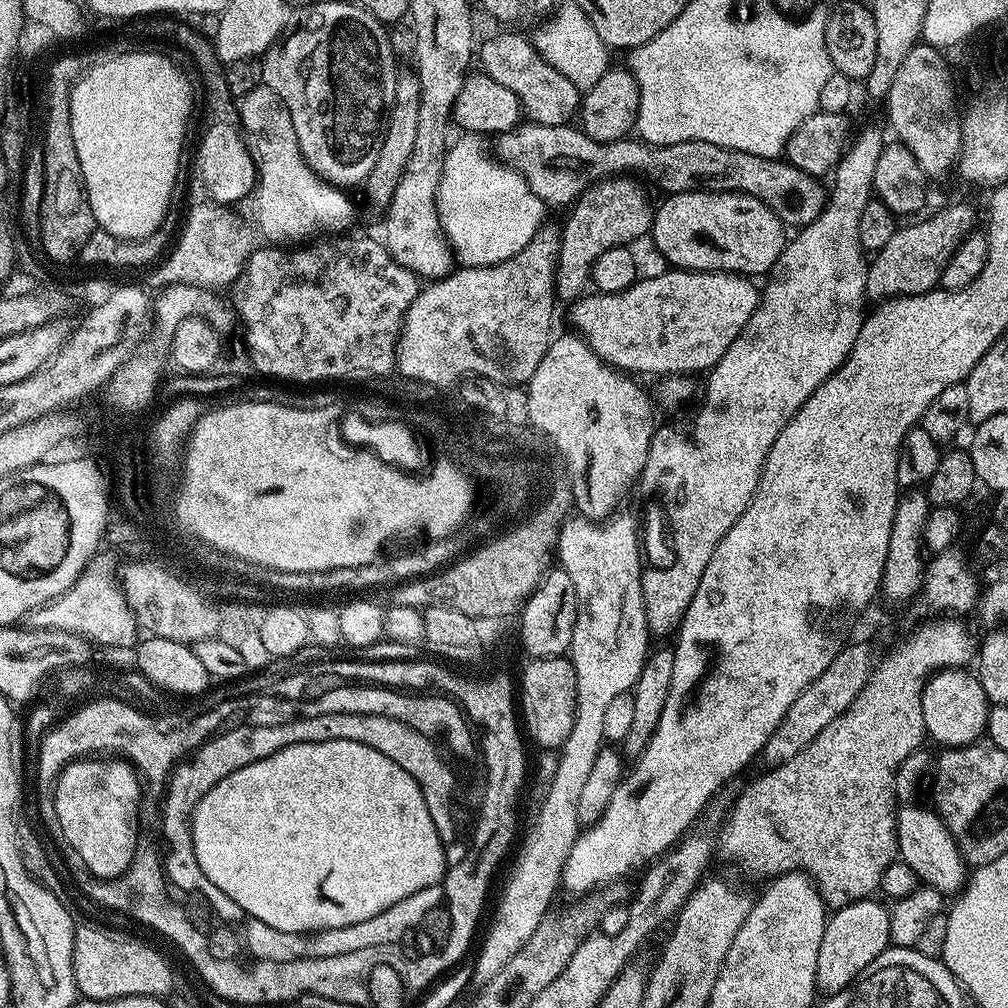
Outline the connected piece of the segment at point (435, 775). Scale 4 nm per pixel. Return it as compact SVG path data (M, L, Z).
M337 710L337 712L326 712L324 714L318 714L316 716L308 716L306 718L302 718L302 716L292 719L288 723L284 723L278 726L262 726L256 724L253 729L240 729L239 731L233 731L220 737L220 739L213 740L210 745L203 747L203 752L256 752L256 756L252 756L252 762L261 761L262 758L268 758L270 754L277 753L278 750L285 749L286 746L292 745L300 745L300 744L313 744L314 742L330 742L330 741L354 741L361 742L362 745L370 746L371 749L378 750L380 754L384 754L386 758L390 758L392 762L397 762L398 766L402 767L402 770L406 770L408 774L416 782L418 782L419 788L422 790L423 801L426 802L426 808L430 813L430 818L434 821L434 828L438 831L438 834L442 838L449 838L448 836L452 836L456 832L456 824L454 822L454 816L452 814L452 804L454 802L454 794L456 792L456 778L449 766L449 764L442 758L439 750L436 748L435 744L437 744L431 737L428 737L422 734L420 731L414 730L412 727L406 726L405 723L398 722L397 719L386 718L382 715L354 715L352 712L346 712L343 710Z

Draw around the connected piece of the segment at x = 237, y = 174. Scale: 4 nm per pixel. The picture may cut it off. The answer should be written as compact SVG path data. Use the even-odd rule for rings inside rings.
M224 124L212 128L204 152L194 152L193 161L190 165L190 196L193 201L236 206L239 200L253 195L257 182L256 167L242 132L232 132L232 128L224 128Z

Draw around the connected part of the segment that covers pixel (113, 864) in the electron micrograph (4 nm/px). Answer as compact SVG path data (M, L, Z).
M81 758L72 761L71 764L67 764L62 769L60 775L56 777L56 807L54 809L54 815L56 815L55 823L61 830L62 836L69 839L71 847L77 850L81 855L83 861L85 861L89 870L96 875L98 878L114 878L125 873L129 867L133 865L137 852L136 851L136 840L138 844L138 834L136 838L136 832L132 829L132 815L136 812L136 807L140 804L140 794L142 795L142 784L138 779L137 773L134 771L133 765L128 762L120 762L124 764L103 764L100 758Z

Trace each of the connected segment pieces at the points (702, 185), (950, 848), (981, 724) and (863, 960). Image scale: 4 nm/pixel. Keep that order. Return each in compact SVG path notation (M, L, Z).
M531 122L521 123L518 128L511 128L508 132L499 133L500 140L499 157L516 169L526 178L530 190L545 206L552 204L575 205L583 192L587 192L593 185L609 178L620 178L625 174L637 172L645 176L652 184L661 188L661 193L671 194L673 192L741 192L758 198L767 208L774 213L786 226L803 226L809 224L824 209L826 203L826 188L815 176L807 176L804 172L793 167L785 159L773 158L770 156L759 156L758 154L746 154L742 150L730 150L722 146L714 146L714 142L698 142L687 140L686 142L674 142L670 146L657 146L650 144L643 139L632 140L625 138L618 142L603 144L594 142L579 127L559 124L558 126L542 126Z
M908 804L897 811L896 851L899 859L906 866L910 866L910 870L914 870L921 885L936 888L945 894L956 894L963 889L966 883L966 861L961 856L950 830L946 830L946 826L931 807L919 808L916 804Z
M960 666L942 668L932 673L924 683L922 698L922 718L924 730L944 748L960 748L963 744L977 743L985 735L988 727L990 701L980 685L979 675L972 676Z
M876 898L859 900L835 909L829 915L828 924L822 934L822 946L818 946L818 970L816 971L816 987L821 993L841 992L847 984L853 984L890 946L889 909L883 908Z

